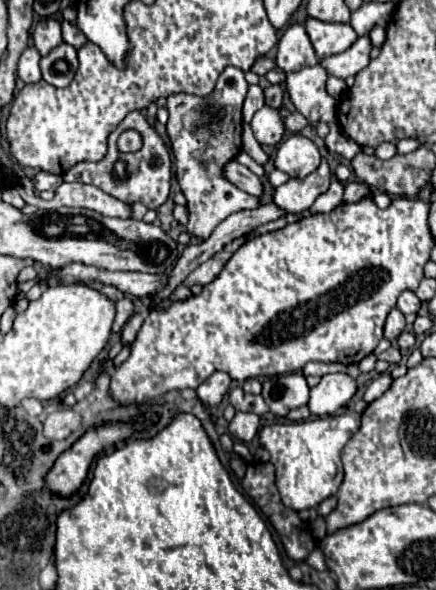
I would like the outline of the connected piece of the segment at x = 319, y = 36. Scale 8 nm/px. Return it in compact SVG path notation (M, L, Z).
M316 18L306 20L306 32L320 60L348 50L350 44L354 44L358 38L356 30L350 24L328 24Z

